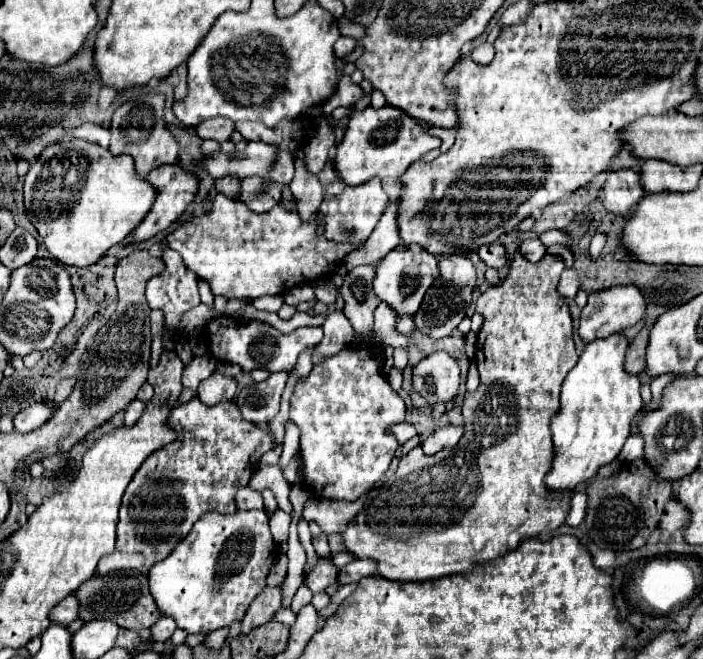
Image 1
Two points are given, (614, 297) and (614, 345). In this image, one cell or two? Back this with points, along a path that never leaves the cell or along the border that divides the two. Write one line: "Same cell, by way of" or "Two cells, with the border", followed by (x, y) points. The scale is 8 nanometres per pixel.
Two cells, with the border (586, 345), (593, 343), (595, 340), (600, 340), (601, 338), (612, 336), (613, 334), (623, 333)

